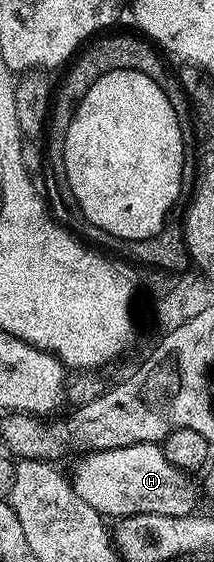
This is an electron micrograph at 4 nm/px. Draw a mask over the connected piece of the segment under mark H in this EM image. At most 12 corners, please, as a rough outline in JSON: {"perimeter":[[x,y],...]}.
{"perimeter":[[160,443],[86,452],[75,494],[101,517],[191,516],[194,477]]}

